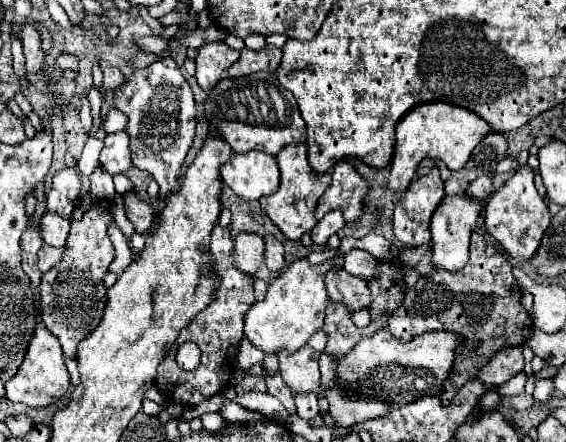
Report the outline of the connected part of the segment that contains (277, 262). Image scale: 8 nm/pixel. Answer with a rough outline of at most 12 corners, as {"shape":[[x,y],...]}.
{"shape":[[265,236],[265,264],[273,272],[283,268],[283,244]]}

